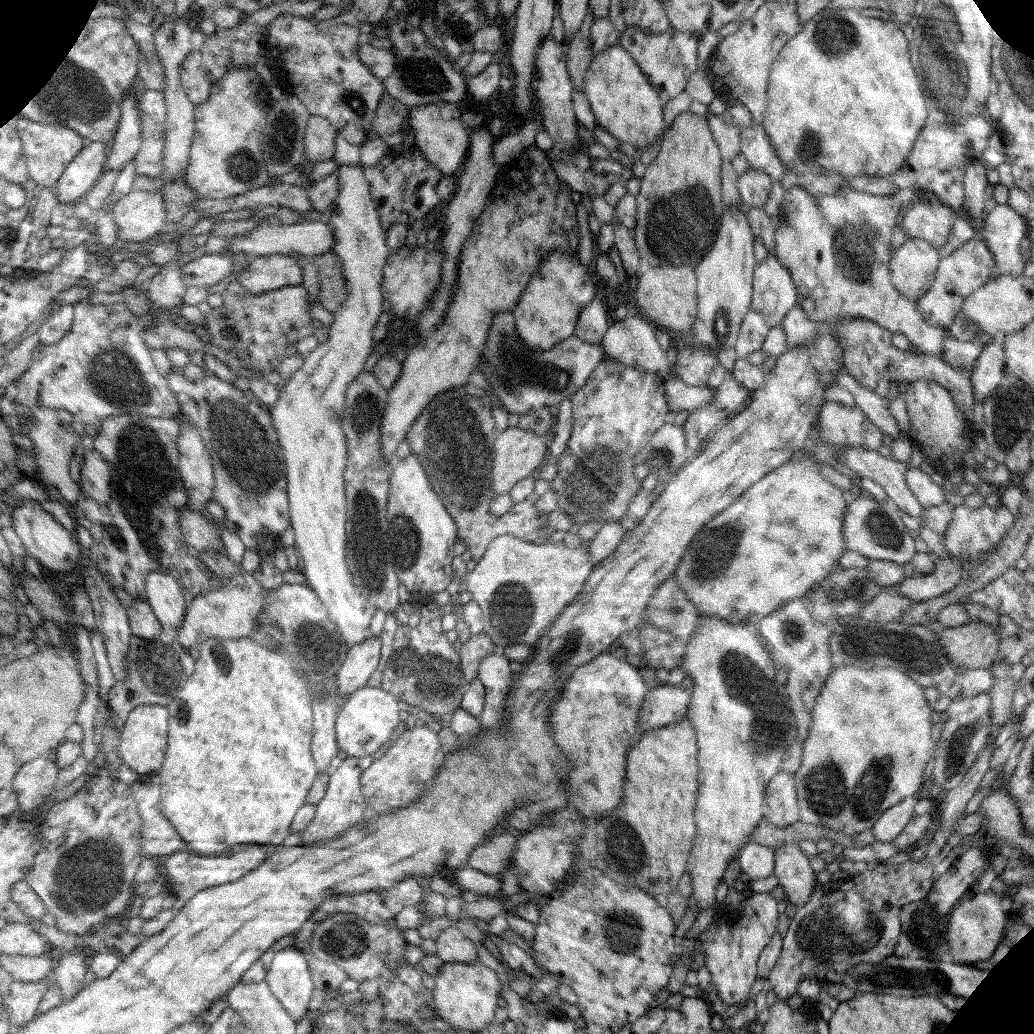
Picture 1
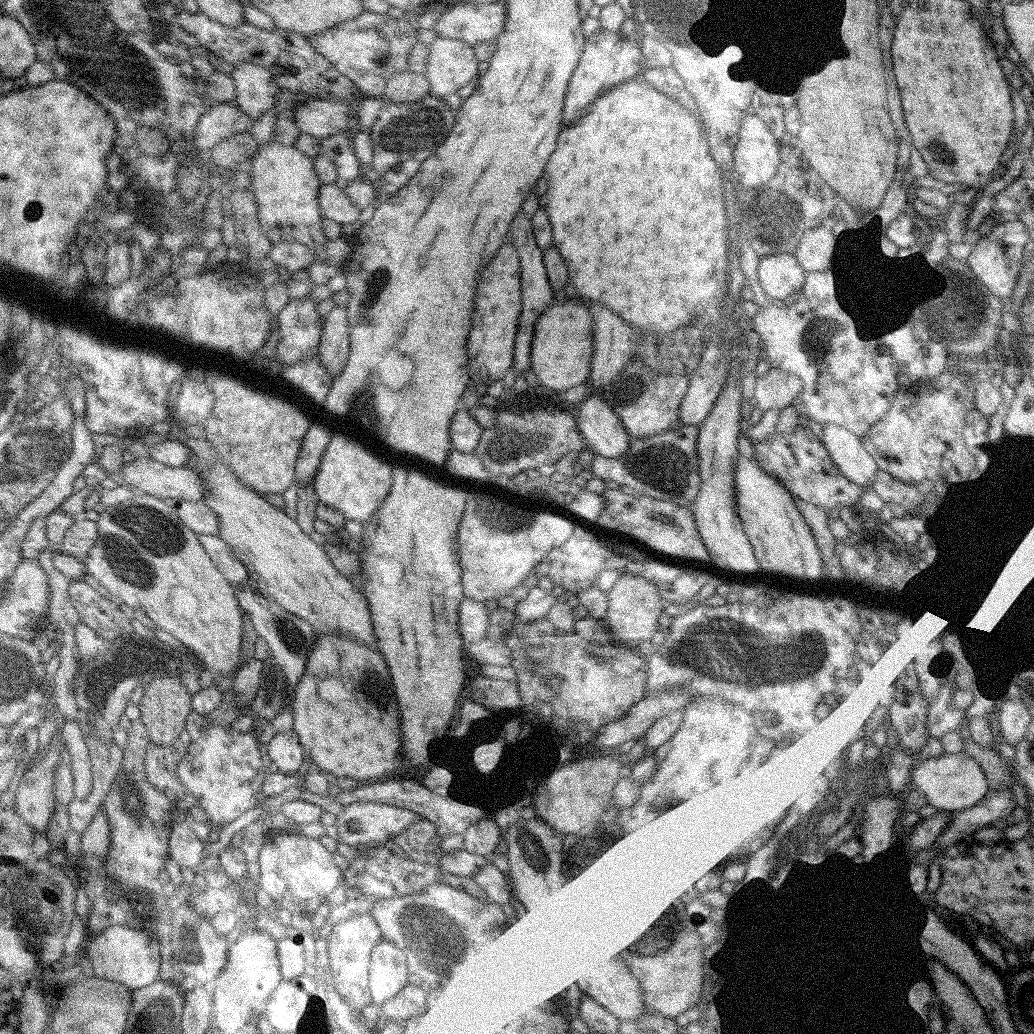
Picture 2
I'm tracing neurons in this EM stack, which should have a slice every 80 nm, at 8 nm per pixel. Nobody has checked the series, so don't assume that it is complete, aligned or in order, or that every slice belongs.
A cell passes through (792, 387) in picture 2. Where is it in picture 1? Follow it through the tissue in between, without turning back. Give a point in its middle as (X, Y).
(196, 530)

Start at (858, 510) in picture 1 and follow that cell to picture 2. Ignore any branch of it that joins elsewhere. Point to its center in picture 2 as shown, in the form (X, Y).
(286, 751)

